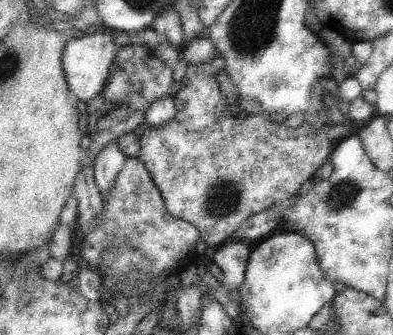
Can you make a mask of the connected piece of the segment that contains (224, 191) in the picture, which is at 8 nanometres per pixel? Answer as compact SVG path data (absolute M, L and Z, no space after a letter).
M209 62L188 64L184 86L174 97L173 119L159 127L147 125L140 135L137 155L146 165L153 184L159 188L170 215L188 221L210 246L221 246L228 241L251 215L298 194L302 185L313 179L314 173L331 155L335 143L325 136L325 124L321 121L318 129L307 120L299 127L289 127L286 123L275 123L266 111L248 115L239 108L239 102L235 103L236 98L226 96L220 90L218 74L219 71L213 73Z

